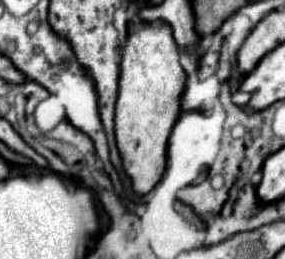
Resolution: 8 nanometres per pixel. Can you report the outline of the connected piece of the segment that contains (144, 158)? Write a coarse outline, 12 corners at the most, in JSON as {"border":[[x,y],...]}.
{"border":[[166,23],[120,63],[116,143],[138,195],[166,169],[186,87]]}

